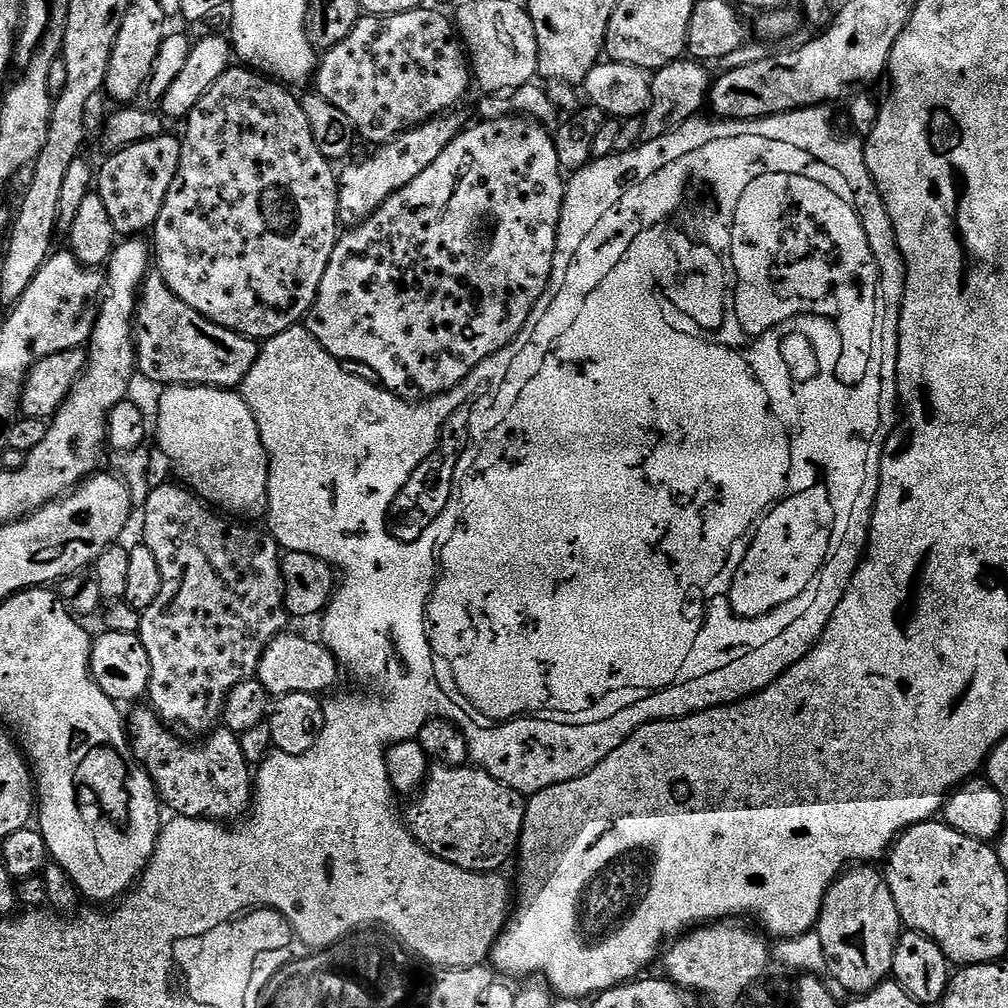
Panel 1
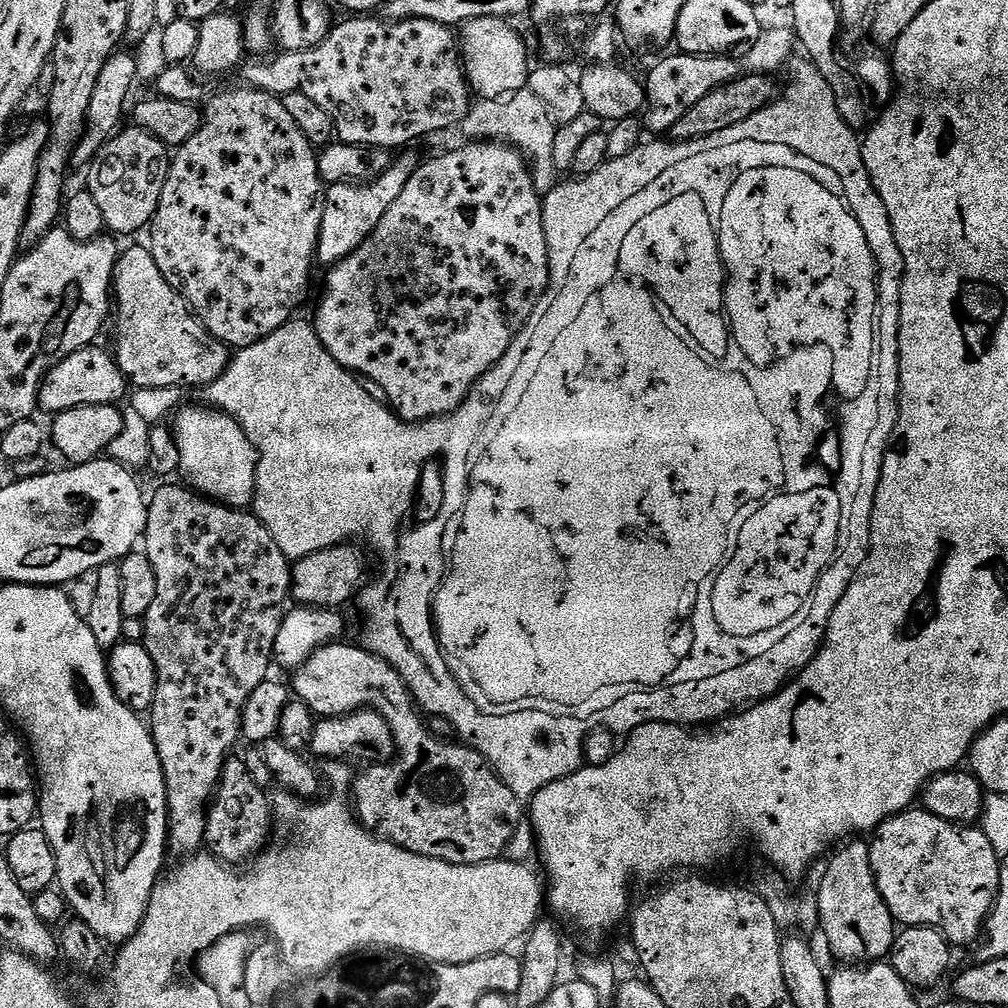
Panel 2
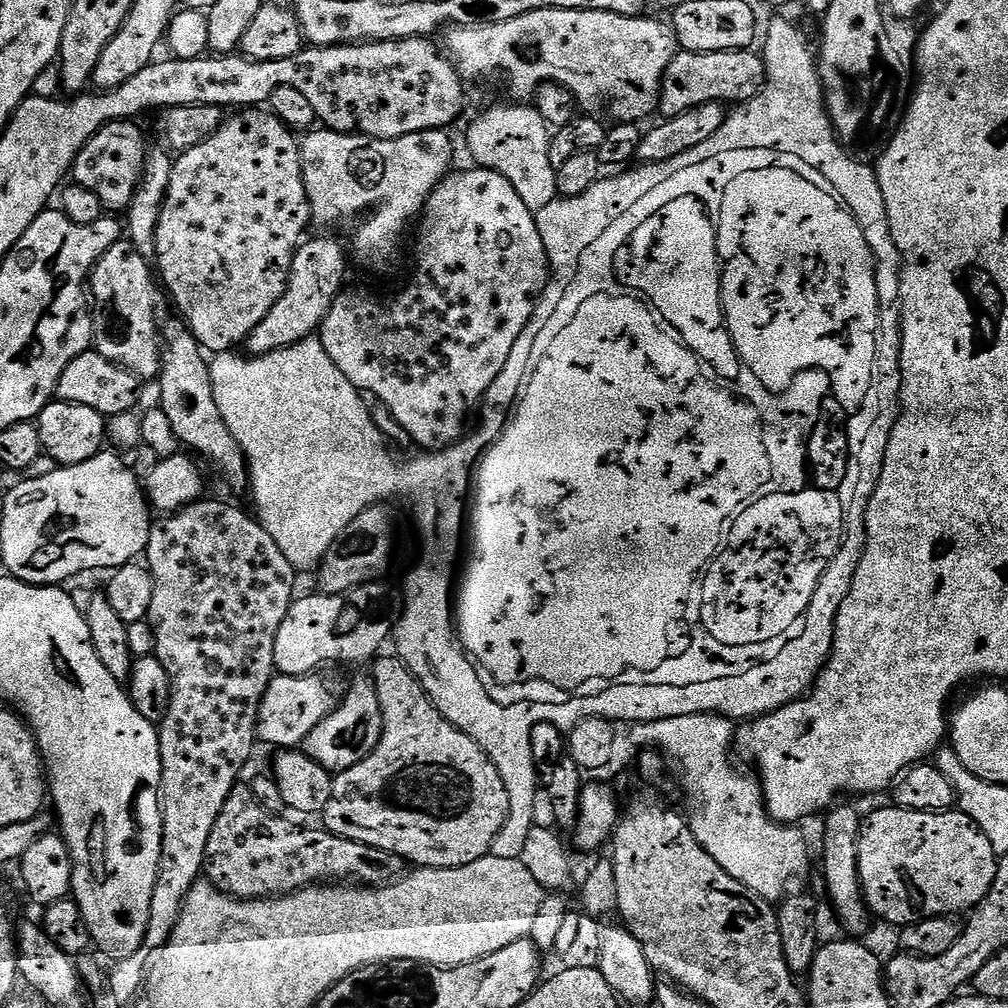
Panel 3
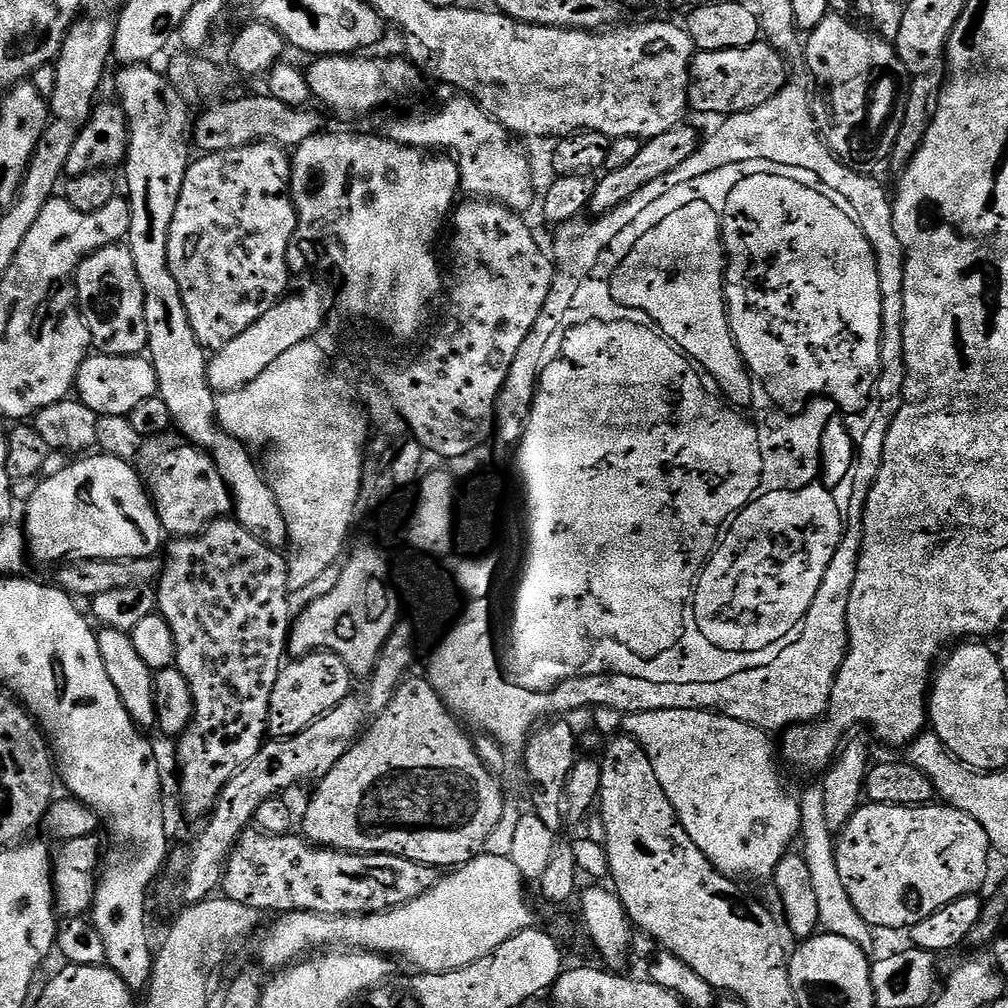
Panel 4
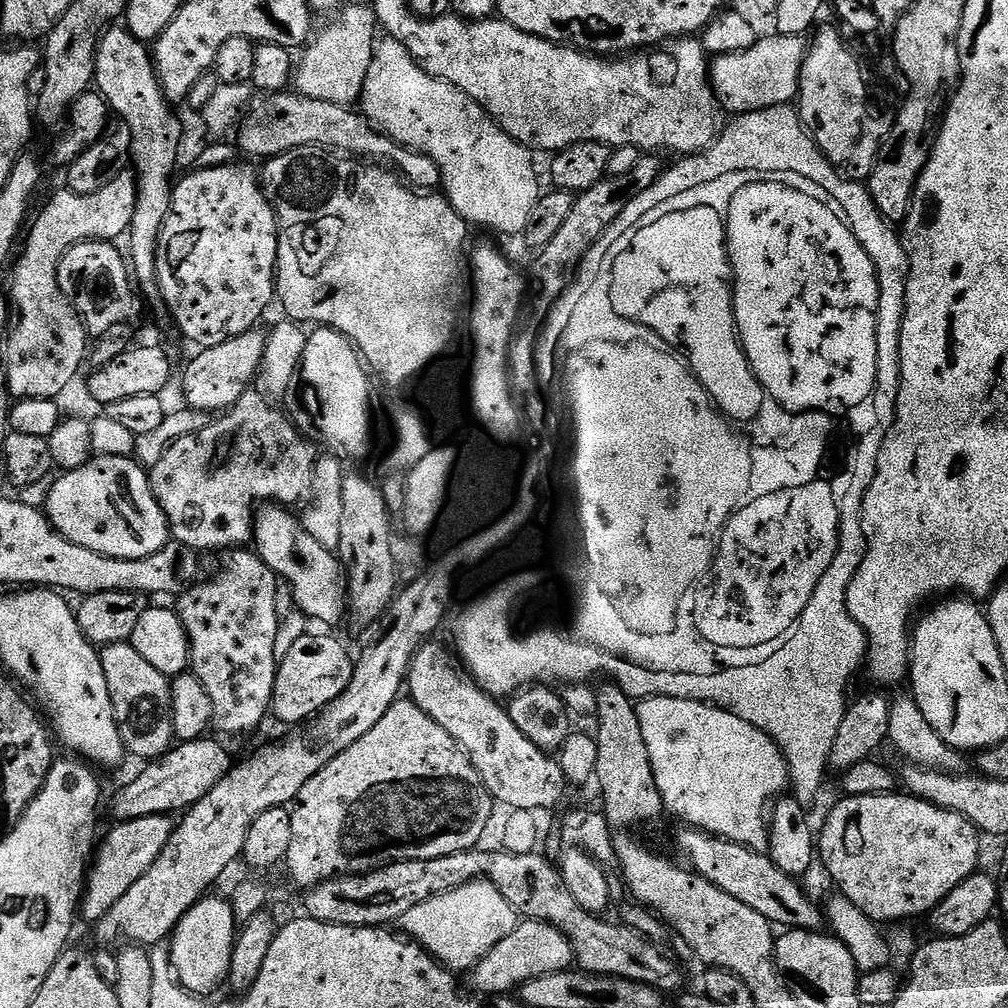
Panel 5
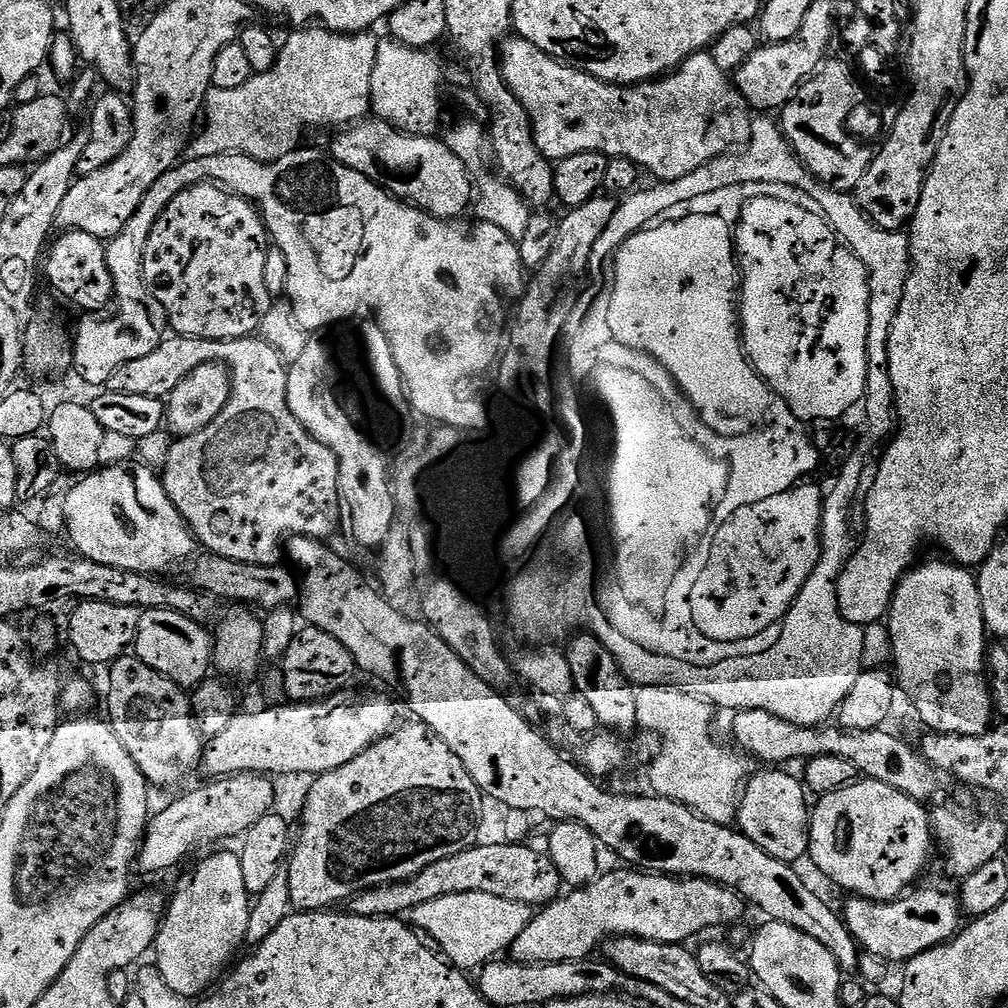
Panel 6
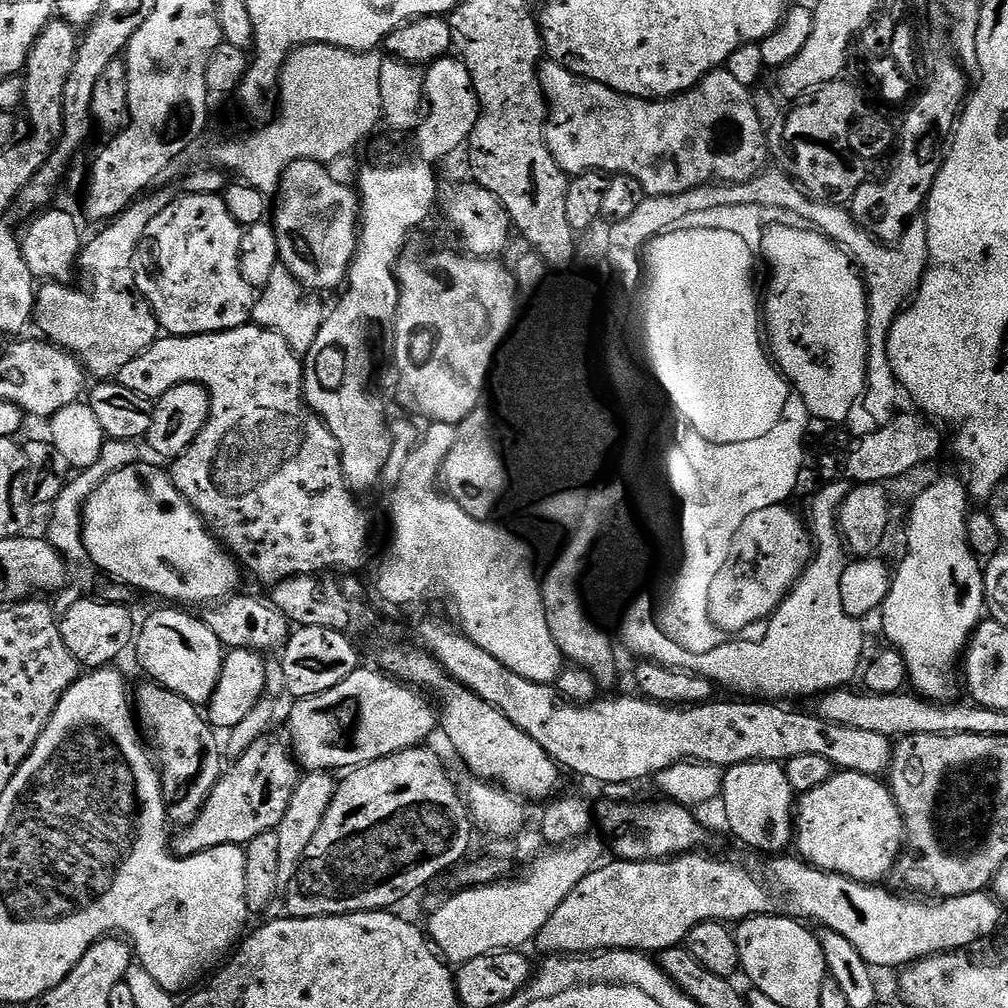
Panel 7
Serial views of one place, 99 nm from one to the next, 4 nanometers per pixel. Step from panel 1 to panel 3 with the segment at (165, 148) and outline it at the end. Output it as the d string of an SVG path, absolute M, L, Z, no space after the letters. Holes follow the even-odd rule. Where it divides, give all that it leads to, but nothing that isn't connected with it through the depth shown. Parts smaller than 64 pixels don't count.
M115 120L98 130L94 138L82 146L78 158L72 163L71 179L79 187L98 194L105 209L127 210L139 191L146 175L144 163L148 160L148 140L139 128L139 123L130 120Z

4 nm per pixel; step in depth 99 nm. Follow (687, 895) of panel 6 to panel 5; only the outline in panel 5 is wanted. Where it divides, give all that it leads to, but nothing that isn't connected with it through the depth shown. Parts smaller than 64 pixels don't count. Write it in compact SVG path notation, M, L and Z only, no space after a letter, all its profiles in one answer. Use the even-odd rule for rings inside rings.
M524 920L480 960L473 973L473 989L481 995L507 995L534 976L565 971L573 960L572 944L557 928L537 920Z

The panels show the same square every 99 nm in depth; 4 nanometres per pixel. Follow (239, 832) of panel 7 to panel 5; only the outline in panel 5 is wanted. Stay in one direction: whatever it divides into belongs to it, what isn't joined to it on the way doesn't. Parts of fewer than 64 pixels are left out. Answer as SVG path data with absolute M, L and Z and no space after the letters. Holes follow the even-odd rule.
M143 816L125 820L117 823L117 828L105 840L103 837L99 841L86 873L86 891L78 909L82 920L89 926L99 924L102 917L116 905L118 898L122 898L122 894L126 894L126 890L130 890L130 886L134 886L134 882L138 882L138 878L150 870L150 866L154 866L172 837L174 824L170 821L168 816Z

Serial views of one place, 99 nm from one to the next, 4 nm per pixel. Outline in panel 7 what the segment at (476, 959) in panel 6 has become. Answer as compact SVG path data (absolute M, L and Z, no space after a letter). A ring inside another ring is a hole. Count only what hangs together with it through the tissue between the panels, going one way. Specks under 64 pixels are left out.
M589 834L563 850L542 853L517 880L508 878L499 884L457 891L457 896L450 897L429 918L426 927L439 955L449 965L459 966L470 962L470 958L491 952L520 950L525 947L523 944L531 945L542 926L546 926L550 914L562 906L570 890L574 890L574 886L578 886L578 882L582 882L582 878L605 859L605 845L600 845L594 836Z

